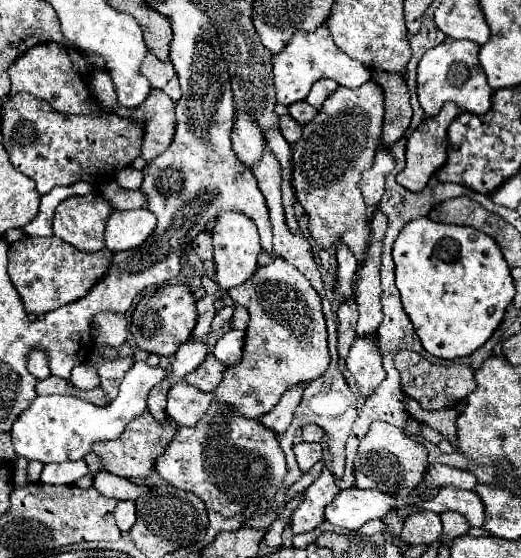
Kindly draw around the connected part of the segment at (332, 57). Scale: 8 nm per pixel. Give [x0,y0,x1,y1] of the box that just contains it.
[273,24,371,110]

